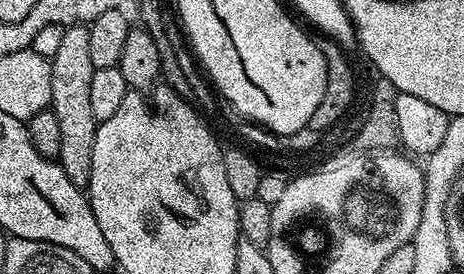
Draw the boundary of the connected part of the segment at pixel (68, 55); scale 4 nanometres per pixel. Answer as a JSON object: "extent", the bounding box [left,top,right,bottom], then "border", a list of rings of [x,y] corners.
{"extent":[49,24,98,189],"border":[[[71,24],[65,29],[55,54],[49,61],[51,66],[51,111],[59,124],[59,163],[67,178],[75,186],[84,189],[91,178],[91,146],[95,146],[98,121],[91,111],[91,62],[89,29],[84,24]]]}

